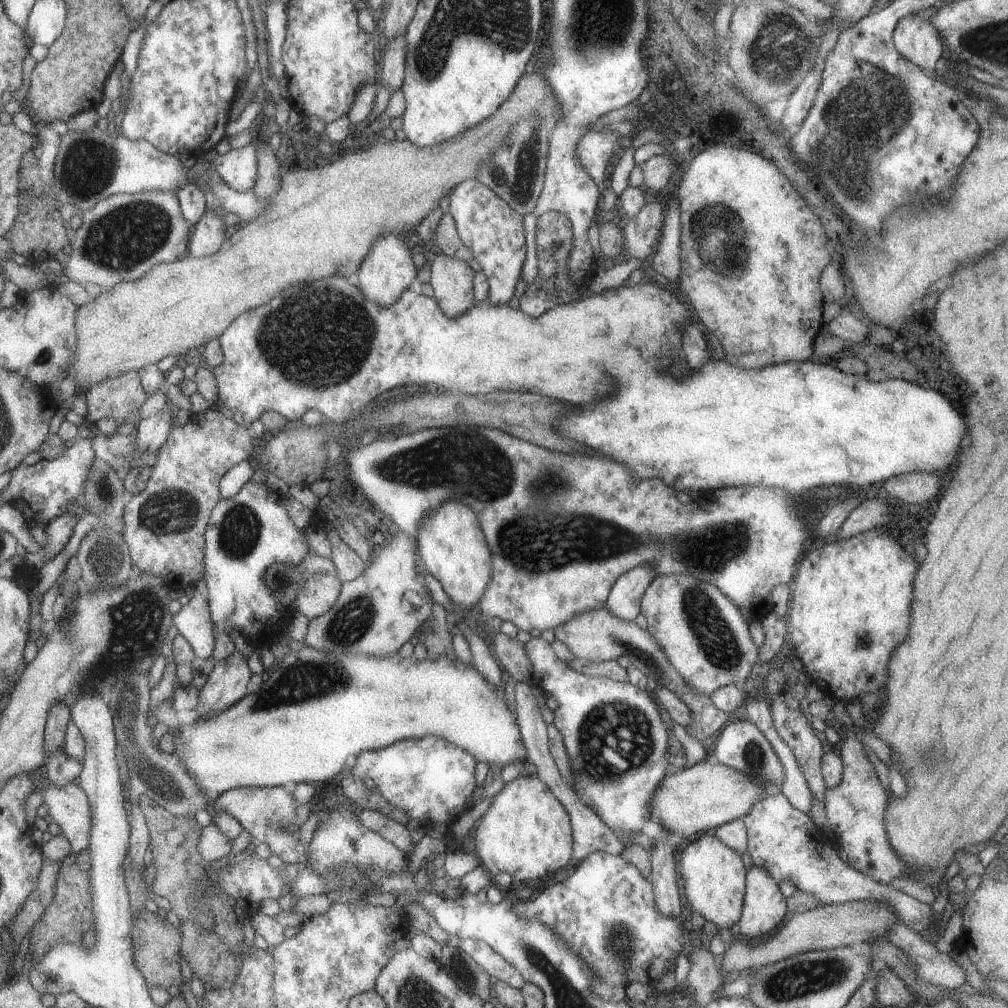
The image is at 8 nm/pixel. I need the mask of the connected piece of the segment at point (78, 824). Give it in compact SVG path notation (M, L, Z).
M44 774L35 790L41 785L46 785L43 790L42 803L48 808L48 821L59 825L61 834L67 839L72 852L76 853L87 848L90 810L83 789L73 783L63 787L55 786L45 778Z

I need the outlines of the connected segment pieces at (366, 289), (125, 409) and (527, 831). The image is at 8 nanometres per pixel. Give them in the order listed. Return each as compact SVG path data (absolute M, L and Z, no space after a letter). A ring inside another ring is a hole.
M382 233L373 241L369 252L348 281L359 288L367 300L378 304L381 308L387 308L398 300L399 295L415 278L415 274L417 271L412 263L412 251L407 249L405 237Z
M136 371L104 378L82 395L86 400L87 421L95 423L100 418L113 418L117 425L132 424L134 428L140 420L141 405L147 399Z
M519 775L505 783L477 822L472 839L479 864L491 876L507 872L517 882L543 880L543 877L563 868L572 858L573 839L568 814L536 775Z

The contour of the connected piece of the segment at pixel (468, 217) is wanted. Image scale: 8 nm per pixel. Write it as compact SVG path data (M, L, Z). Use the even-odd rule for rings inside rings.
M477 179L460 182L448 194L443 206L447 206L454 220L459 240L471 251L485 275L488 286L487 304L507 304L515 294L513 289L526 257L522 216Z

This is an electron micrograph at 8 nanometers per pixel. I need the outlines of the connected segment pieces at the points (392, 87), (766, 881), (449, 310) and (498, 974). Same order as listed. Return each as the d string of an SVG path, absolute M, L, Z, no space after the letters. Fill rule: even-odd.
M395 37L385 46L380 84L392 92L401 88L404 77L404 38Z
M751 866L746 872L742 913L738 920L742 938L756 941L762 934L773 931L783 920L786 909L786 898L779 892L778 884L762 868Z
M436 252L431 262L430 285L441 312L455 319L477 304L474 298L474 271L468 263Z
M461 939L460 949L466 952L489 976L494 976L497 981L504 982L513 988L520 989L526 980L509 966L508 962L497 954L488 944L477 939Z

